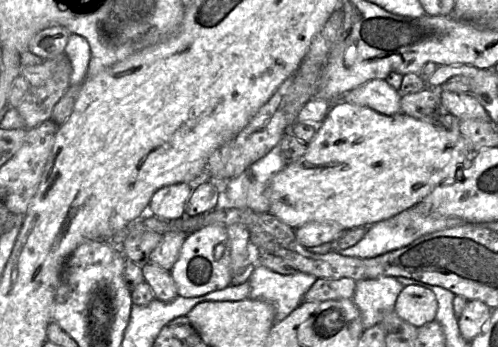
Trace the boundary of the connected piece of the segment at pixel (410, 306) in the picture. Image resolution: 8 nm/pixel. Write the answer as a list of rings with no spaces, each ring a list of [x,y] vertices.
[[[410,285],[400,292],[394,312],[401,319],[418,328],[435,320],[437,309],[437,298],[431,290]]]

